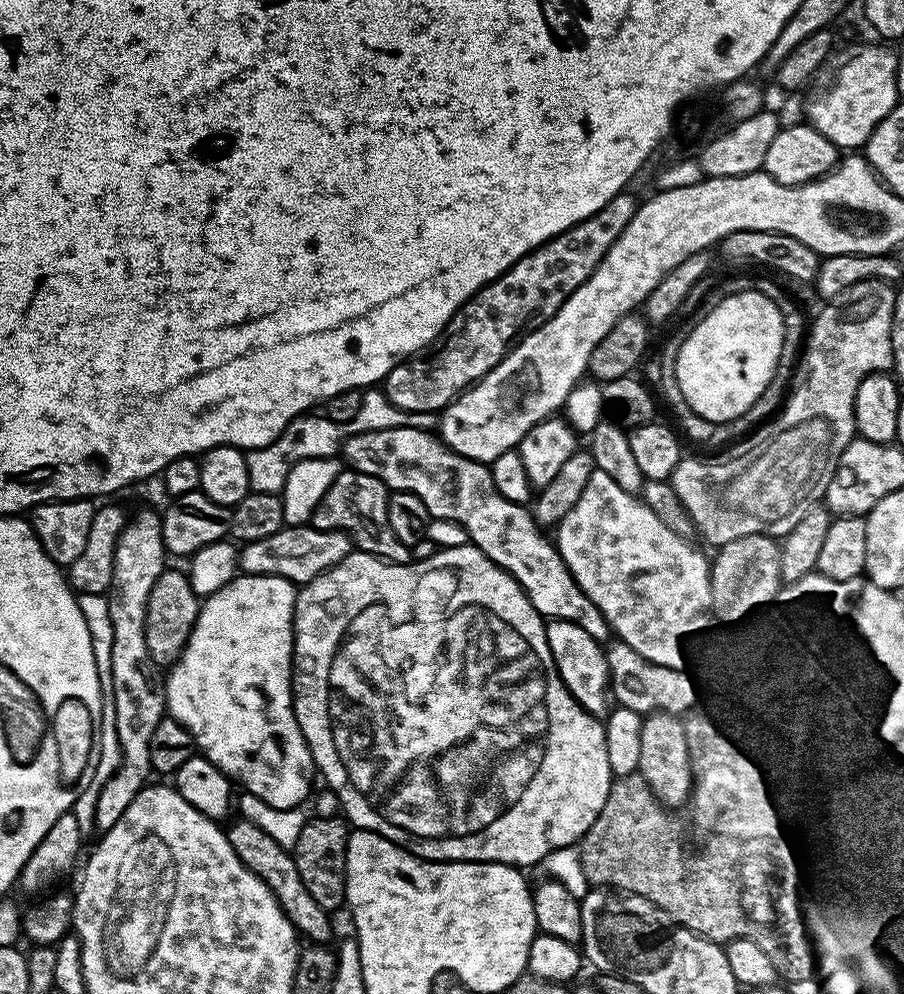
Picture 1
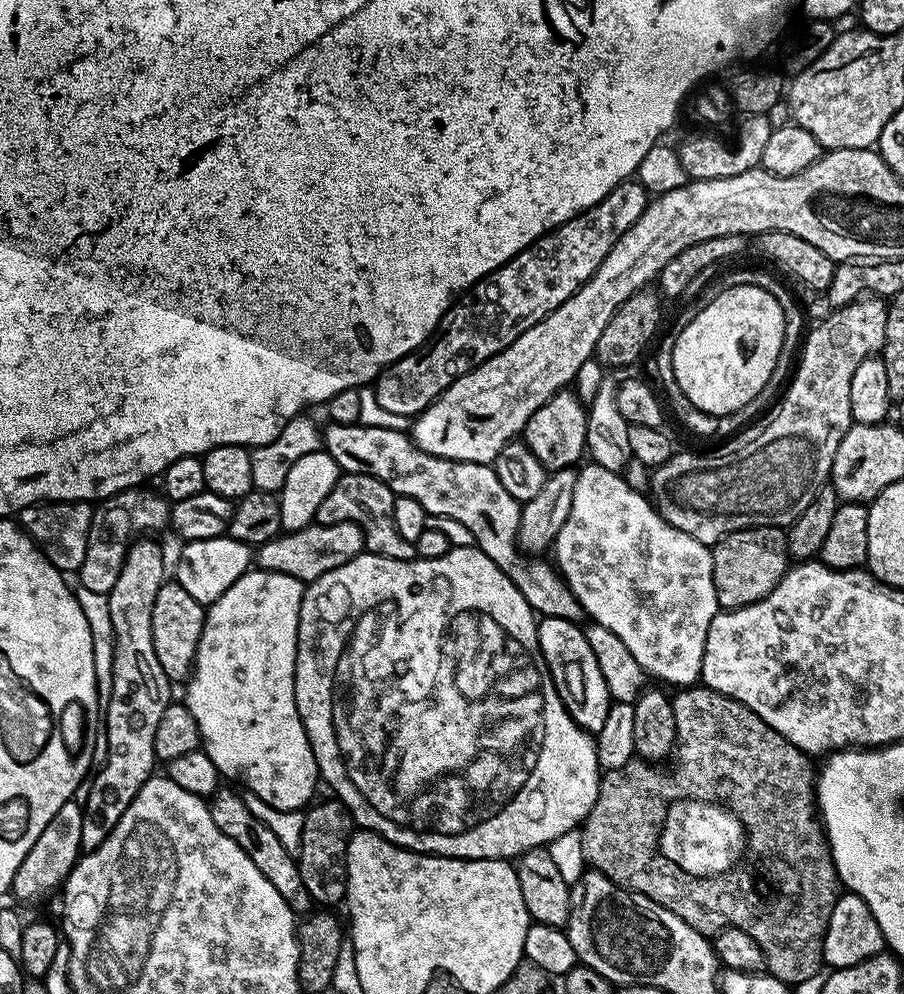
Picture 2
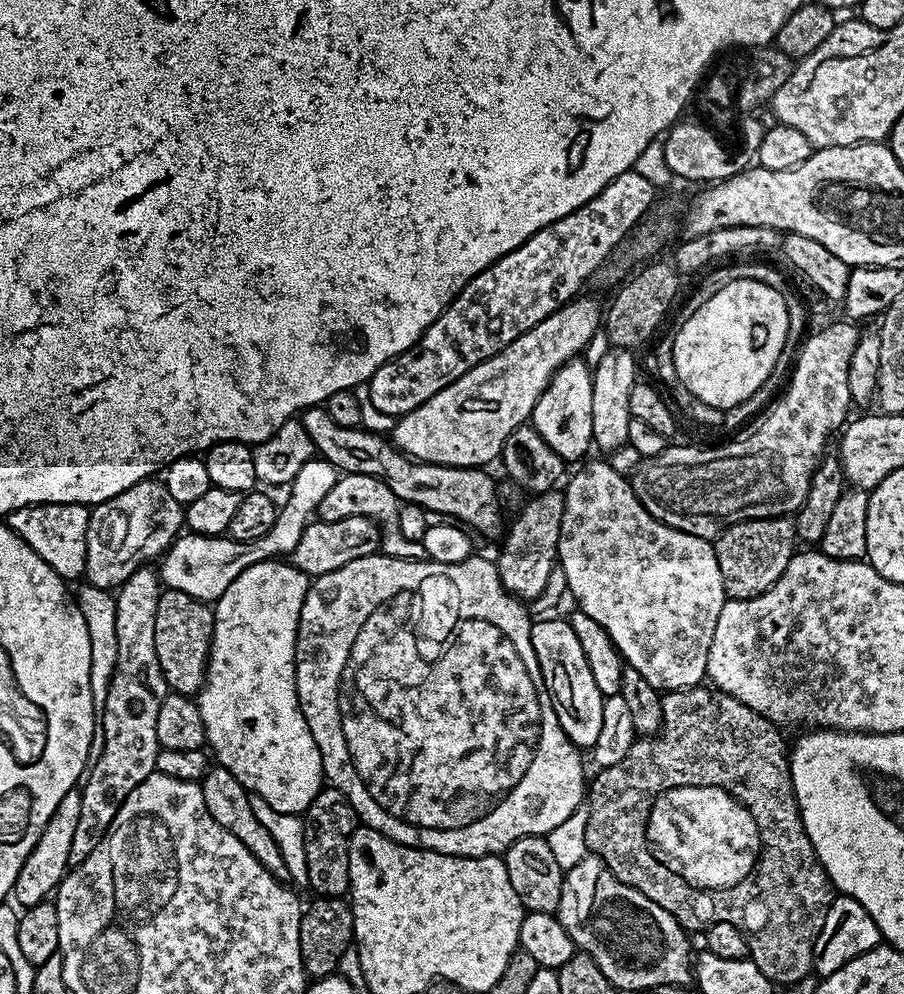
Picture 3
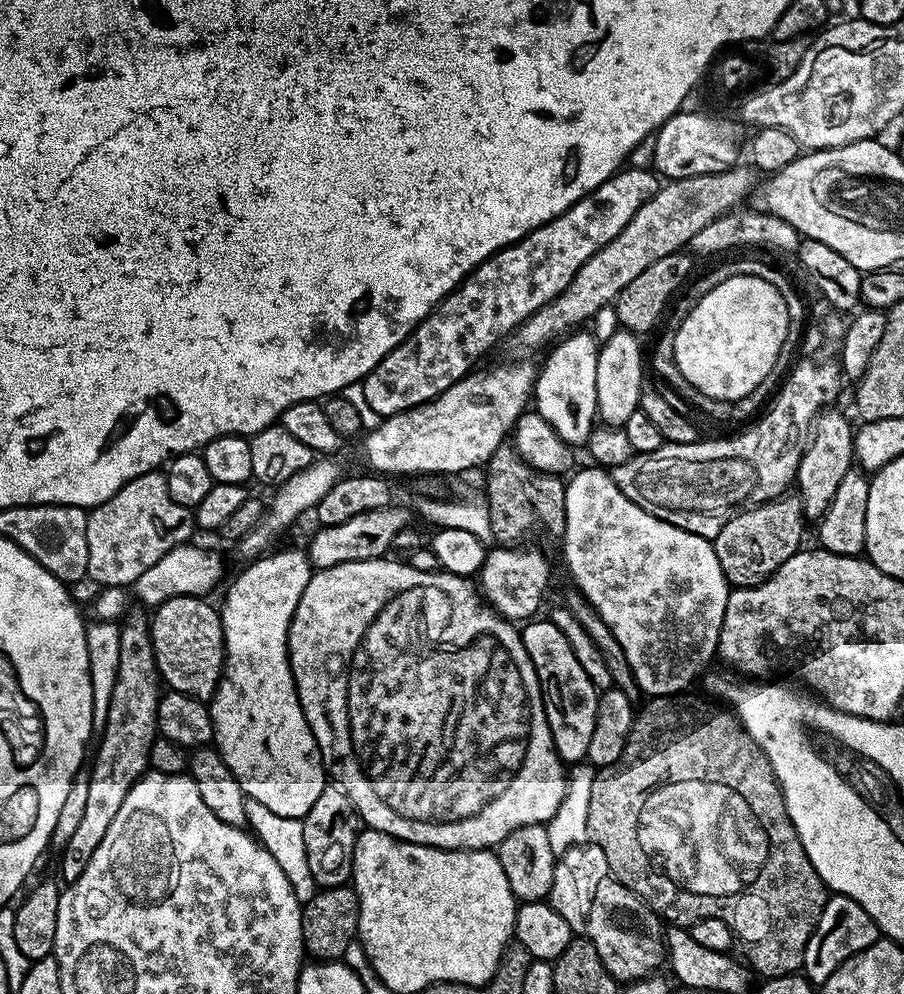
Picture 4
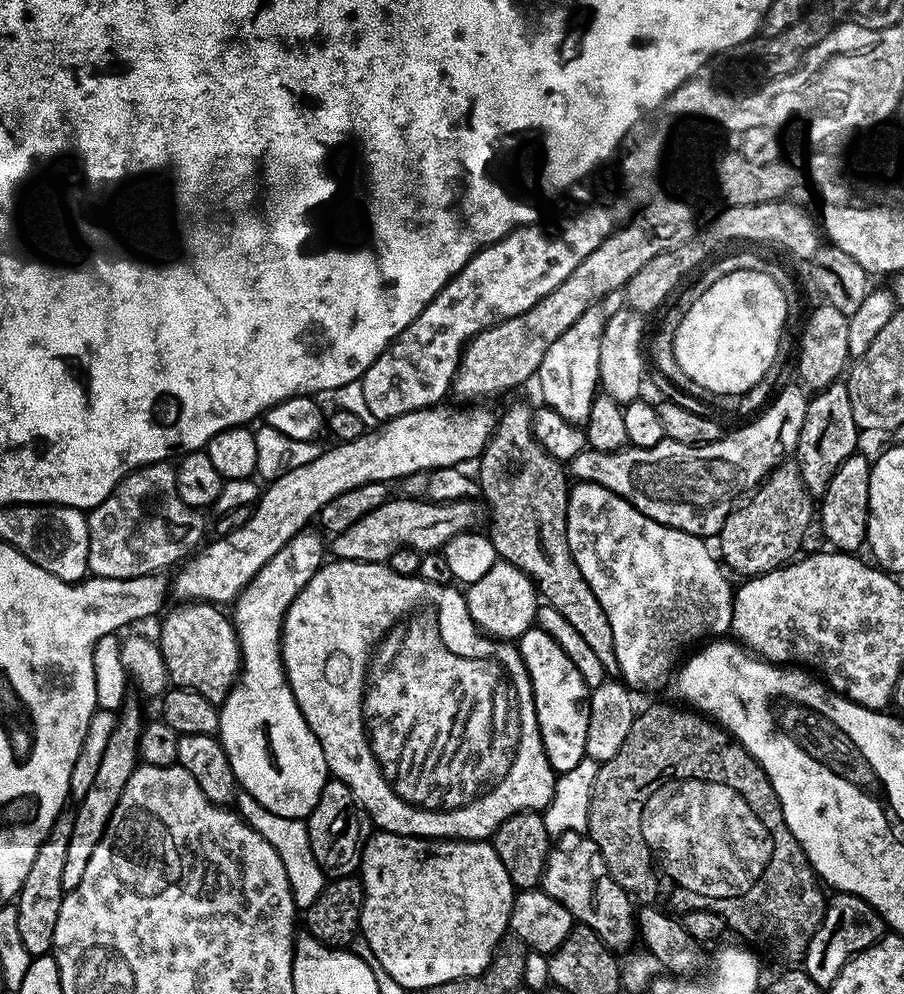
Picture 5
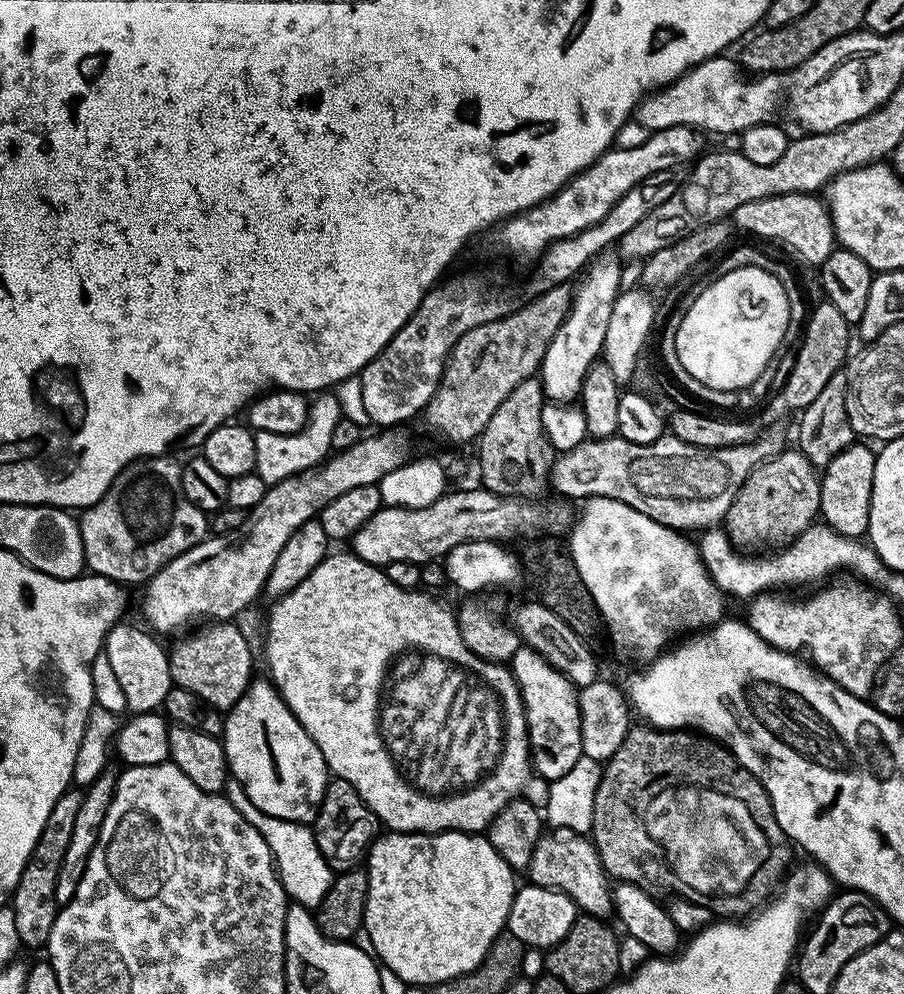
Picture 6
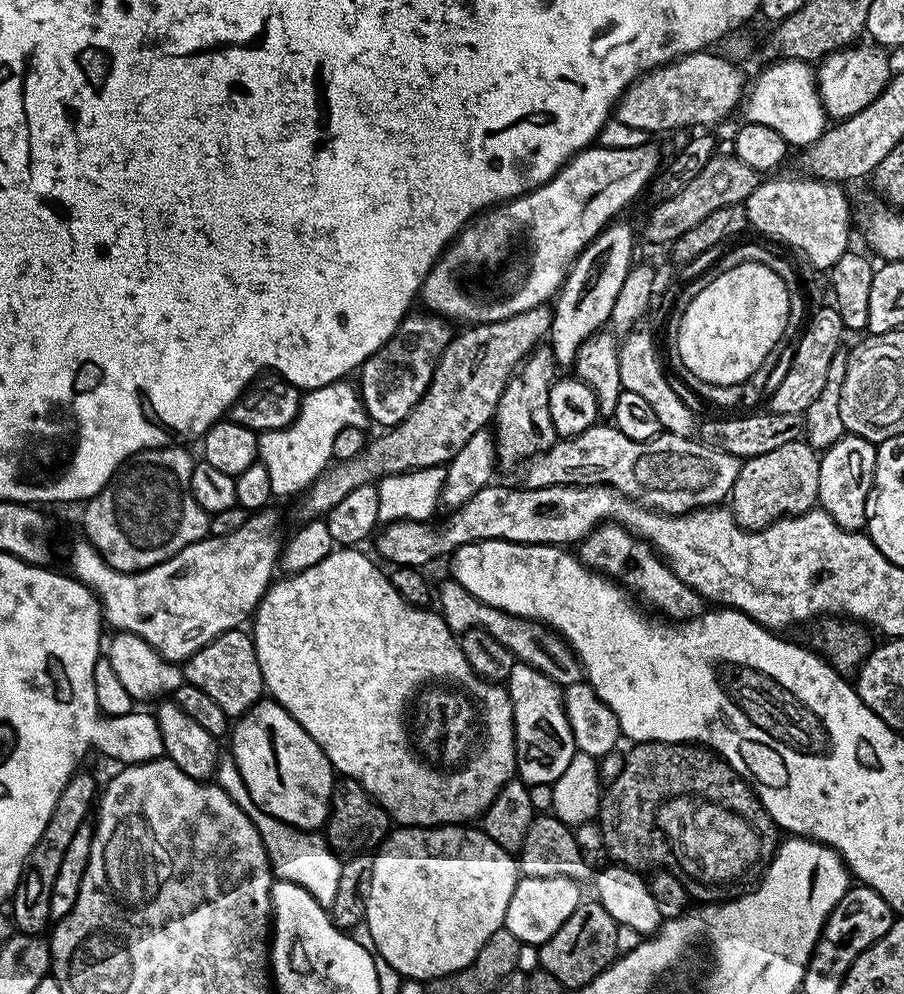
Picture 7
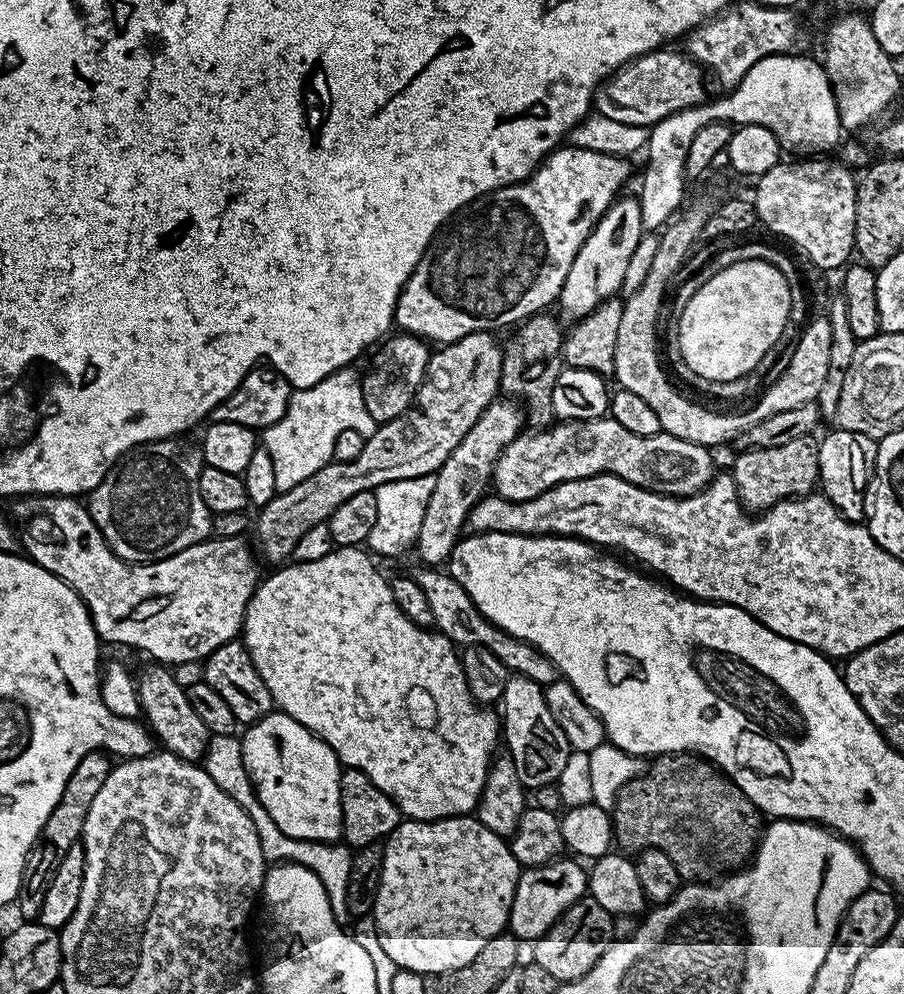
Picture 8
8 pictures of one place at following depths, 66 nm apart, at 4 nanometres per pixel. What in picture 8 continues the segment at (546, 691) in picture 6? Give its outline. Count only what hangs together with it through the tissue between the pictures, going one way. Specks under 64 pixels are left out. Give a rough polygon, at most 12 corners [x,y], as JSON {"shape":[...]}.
{"shape":[[509,675],[502,740],[525,789],[555,785],[570,749],[544,688]]}

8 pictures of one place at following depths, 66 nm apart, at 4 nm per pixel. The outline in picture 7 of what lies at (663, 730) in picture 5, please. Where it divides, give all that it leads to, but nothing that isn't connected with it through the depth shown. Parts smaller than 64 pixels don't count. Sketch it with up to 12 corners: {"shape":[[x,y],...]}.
{"shape":[[631,745],[600,797],[603,851],[651,869],[656,809],[721,804],[761,841],[776,823],[710,748]]}

